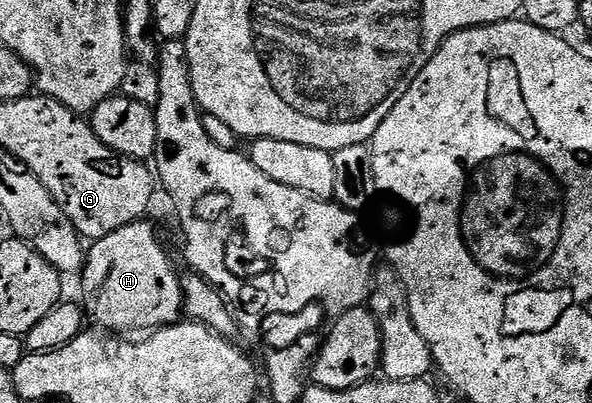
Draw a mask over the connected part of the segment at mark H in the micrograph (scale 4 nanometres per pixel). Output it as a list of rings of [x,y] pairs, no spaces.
[[[140,220],[109,236],[94,239],[81,271],[82,305],[99,326],[107,330],[148,330],[173,326],[184,313],[181,274],[175,271],[155,226]]]

